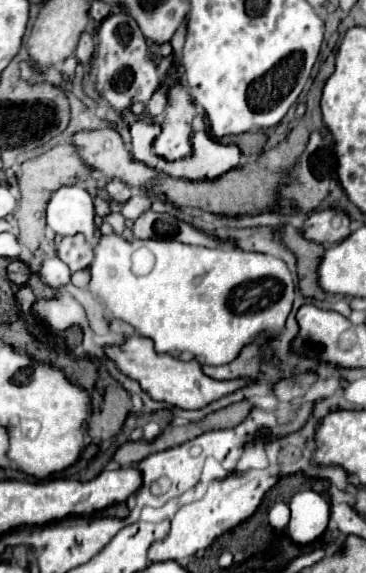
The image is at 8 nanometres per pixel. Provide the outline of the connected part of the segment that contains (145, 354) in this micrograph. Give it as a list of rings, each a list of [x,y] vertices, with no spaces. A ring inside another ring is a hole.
[[[131,336],[125,338],[123,344],[113,344],[113,346],[105,346],[105,354],[107,358],[111,358],[117,368],[137,380],[141,384],[141,388],[159,402],[167,402],[171,406],[183,408],[183,410],[195,410],[195,408],[203,408],[213,400],[219,400],[225,394],[235,392],[237,388],[245,386],[245,380],[229,380],[229,382],[219,382],[213,380],[209,376],[205,376],[201,372],[201,364],[197,360],[189,360],[189,362],[181,362],[169,354],[157,354],[153,350],[153,342],[149,338],[143,336]]]

